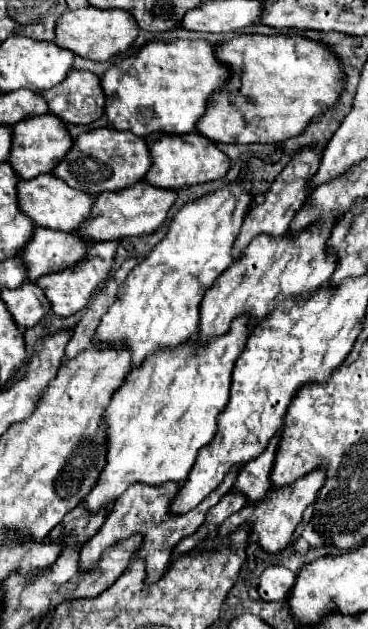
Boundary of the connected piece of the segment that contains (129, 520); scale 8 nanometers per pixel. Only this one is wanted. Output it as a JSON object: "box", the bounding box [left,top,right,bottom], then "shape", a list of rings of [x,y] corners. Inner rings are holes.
{"box":[80,471,238,585],"shape":[[[232,471],[232,475],[228,475],[228,479],[224,479],[224,483],[216,491],[212,491],[212,495],[208,495],[208,499],[204,499],[204,503],[200,503],[200,507],[196,507],[196,511],[188,511],[188,515],[168,515],[168,503],[172,503],[172,495],[176,495],[176,491],[180,491],[180,483],[164,483],[164,487],[144,487],[144,483],[136,483],[136,487],[128,487],[128,491],[124,491],[124,495],[120,495],[120,499],[114,503],[112,513],[106,517],[100,531],[84,545],[84,549],[80,553],[82,569],[92,571],[106,547],[110,547],[134,533],[142,533],[144,543],[136,551],[136,557],[146,559],[146,573],[148,573],[146,581],[150,585],[156,583],[168,569],[172,551],[178,545],[178,541],[182,541],[186,535],[196,533],[196,529],[204,523],[206,511],[212,505],[216,505],[232,489],[236,475],[238,475],[238,471]]]}

